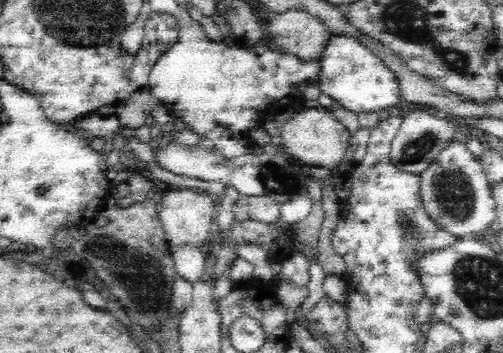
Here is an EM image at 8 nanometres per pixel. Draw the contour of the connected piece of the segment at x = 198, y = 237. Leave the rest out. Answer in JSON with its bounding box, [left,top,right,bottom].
[157,188,218,253]

